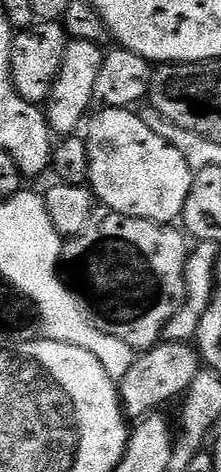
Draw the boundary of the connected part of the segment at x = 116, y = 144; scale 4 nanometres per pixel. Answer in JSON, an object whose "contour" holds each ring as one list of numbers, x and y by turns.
{"contour":[[104,108,86,121,85,141,88,150,89,187,95,193,96,201,102,207,110,208,133,218,152,220,158,224,174,225,182,217,185,210,185,198,189,198,189,190,193,186,195,172,185,162,181,150,169,146,165,138,157,138,149,126,145,126,142,115,130,108]]}

